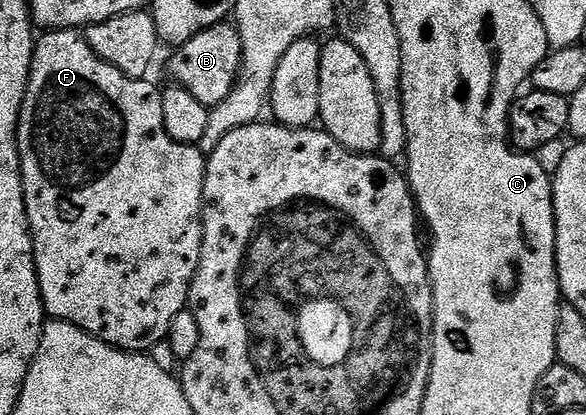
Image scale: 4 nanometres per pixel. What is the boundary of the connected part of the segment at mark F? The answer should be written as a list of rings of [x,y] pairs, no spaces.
[[[51,30],[43,33],[34,44],[30,83],[18,117],[18,155],[22,169],[24,204],[28,212],[30,235],[34,241],[34,263],[47,315],[55,322],[72,324],[118,350],[150,352],[154,346],[167,341],[172,320],[176,320],[176,316],[187,309],[190,285],[200,264],[202,193],[207,155],[198,146],[173,142],[168,136],[164,128],[162,90],[154,87],[150,80],[129,78],[120,72],[120,68],[98,58],[78,30]]]

